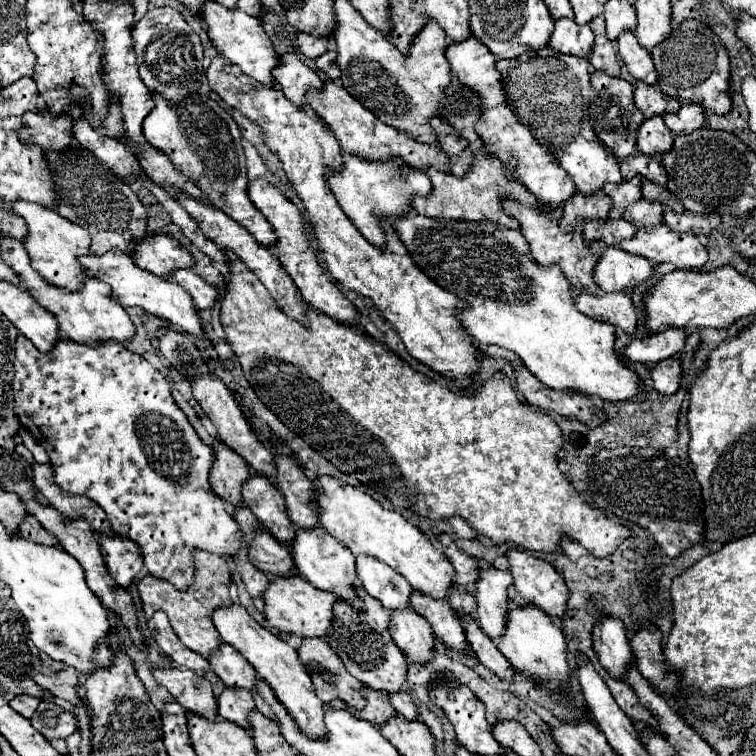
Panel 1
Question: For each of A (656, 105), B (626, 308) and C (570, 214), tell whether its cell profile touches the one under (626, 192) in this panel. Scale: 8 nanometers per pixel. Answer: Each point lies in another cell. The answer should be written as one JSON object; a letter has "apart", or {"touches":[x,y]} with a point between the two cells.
{"A":"apart","B":"apart","C":{"touches":[610,199]}}

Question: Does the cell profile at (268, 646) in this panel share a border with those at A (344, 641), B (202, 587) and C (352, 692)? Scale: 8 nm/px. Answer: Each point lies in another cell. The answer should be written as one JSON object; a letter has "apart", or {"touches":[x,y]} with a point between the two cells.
{"A":"apart","B":{"touches":[212,620]},"C":{"touches":[309,676]}}

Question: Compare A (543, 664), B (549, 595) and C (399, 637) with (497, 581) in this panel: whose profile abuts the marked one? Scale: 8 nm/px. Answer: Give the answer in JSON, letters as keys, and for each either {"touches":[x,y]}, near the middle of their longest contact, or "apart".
{"A":{"touches":[505,623]},"B":{"touches":[508,587]},"C":"apart"}

